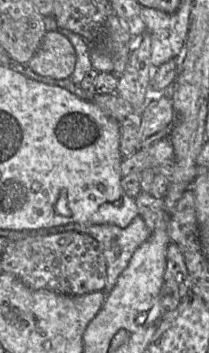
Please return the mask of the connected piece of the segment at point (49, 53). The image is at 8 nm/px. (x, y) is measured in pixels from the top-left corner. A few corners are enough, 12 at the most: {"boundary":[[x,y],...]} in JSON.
{"boundary":[[60,30],[46,31],[29,66],[67,79],[74,46]]}

